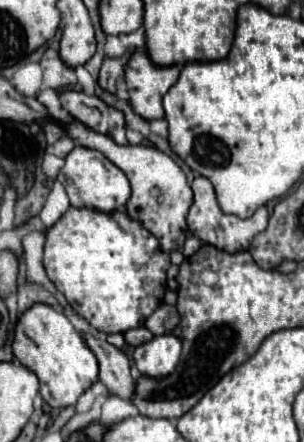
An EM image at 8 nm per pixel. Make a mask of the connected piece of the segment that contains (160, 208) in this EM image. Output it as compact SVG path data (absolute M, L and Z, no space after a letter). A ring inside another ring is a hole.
M54 120L54 122L66 132L66 136L70 136L72 140L78 140L78 144L82 144L86 148L102 152L110 162L114 162L128 176L128 180L132 184L132 196L126 204L126 212L130 214L130 218L140 220L144 224L144 228L150 230L158 238L162 250L166 250L166 252L182 250L184 240L188 238L186 214L190 210L194 192L192 192L184 172L180 170L180 166L168 154L164 154L152 146L132 146L132 144L120 146L110 136L98 134L78 120L72 120L72 122ZM154 190L158 190L162 194L162 200L154 196Z

